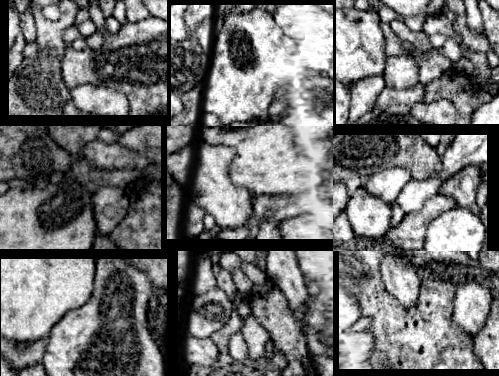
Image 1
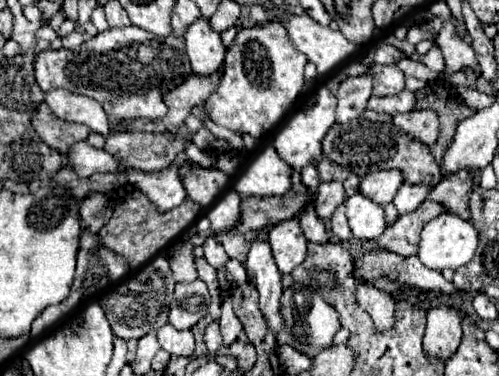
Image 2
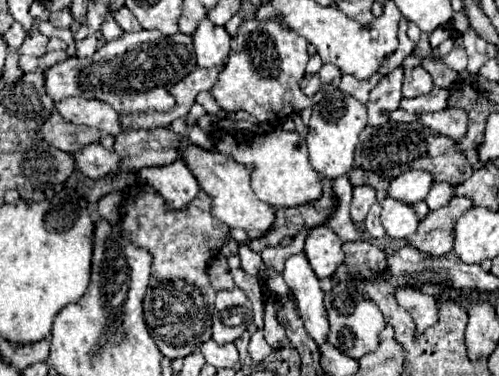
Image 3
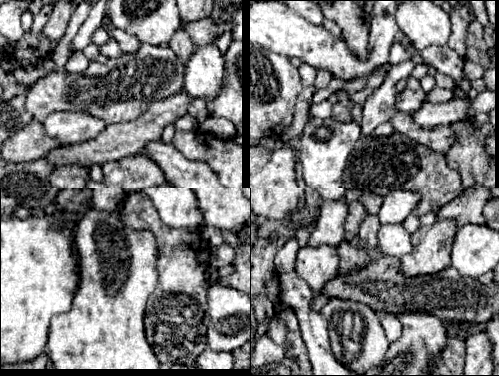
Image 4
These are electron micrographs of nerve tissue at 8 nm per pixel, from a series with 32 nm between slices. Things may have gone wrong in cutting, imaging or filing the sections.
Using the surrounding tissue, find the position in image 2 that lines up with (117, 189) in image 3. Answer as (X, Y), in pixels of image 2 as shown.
(103, 191)

